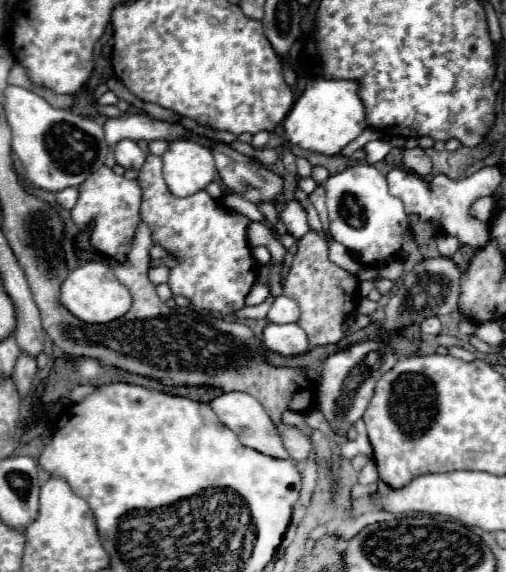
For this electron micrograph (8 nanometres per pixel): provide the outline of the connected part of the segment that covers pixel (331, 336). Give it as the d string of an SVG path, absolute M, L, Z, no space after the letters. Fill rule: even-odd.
M308 230L298 240L298 252L292 260L288 274L284 276L284 294L298 302L302 312L298 324L308 334L310 346L336 344L338 340L342 340L342 322L348 318L354 306L358 306L360 300L358 282L348 276L342 268L330 262L326 240L312 230Z

